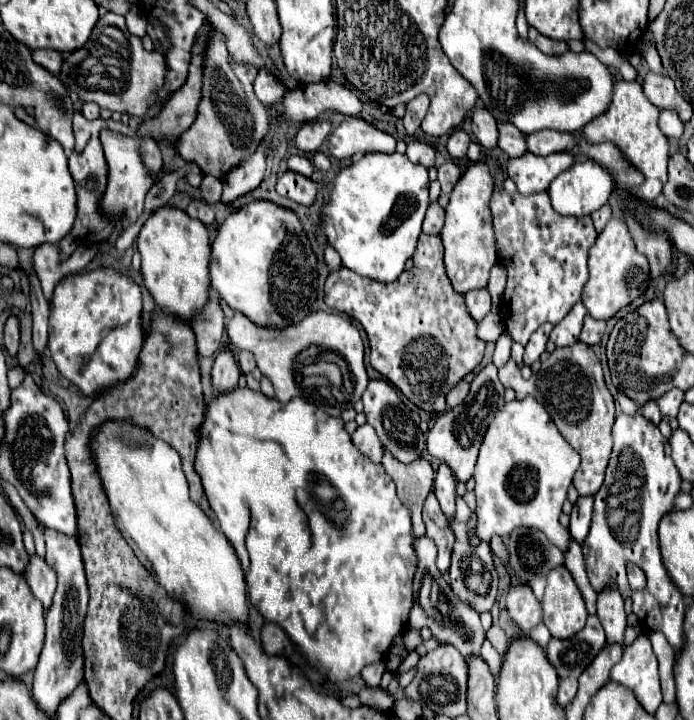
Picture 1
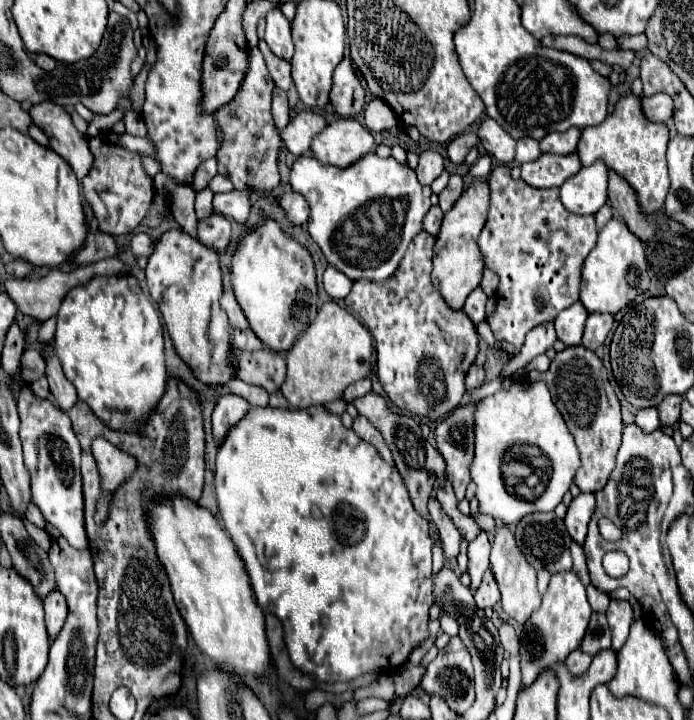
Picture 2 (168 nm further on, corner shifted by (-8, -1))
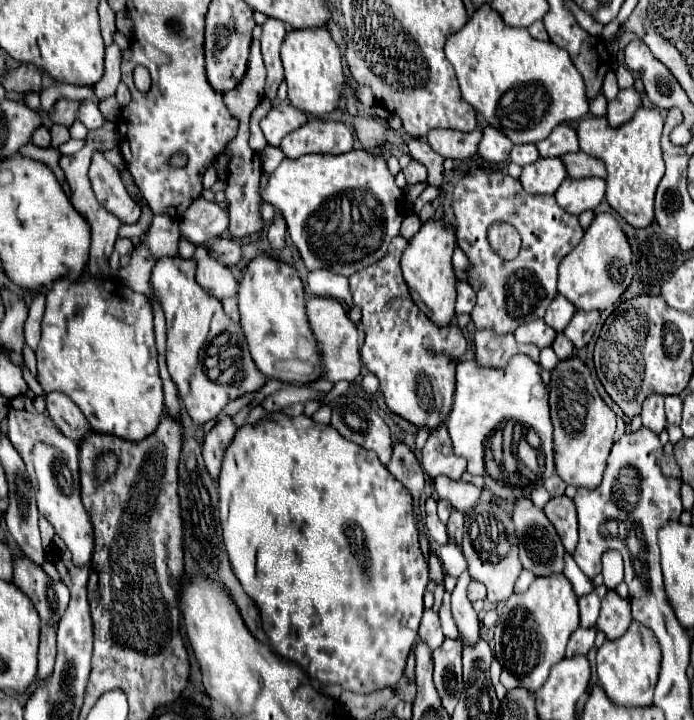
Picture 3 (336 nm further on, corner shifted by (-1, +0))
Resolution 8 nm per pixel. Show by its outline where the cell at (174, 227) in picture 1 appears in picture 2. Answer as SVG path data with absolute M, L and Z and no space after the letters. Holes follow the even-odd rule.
M176 228L162 234L162 238L156 242L156 250L148 258L144 272L150 296L162 312L178 356L190 366L192 374L200 382L212 386L212 380L216 380L216 374L210 368L214 344L220 342L220 338L222 342L230 340L226 336L230 332L230 324L226 312L220 308L222 272L218 254Z

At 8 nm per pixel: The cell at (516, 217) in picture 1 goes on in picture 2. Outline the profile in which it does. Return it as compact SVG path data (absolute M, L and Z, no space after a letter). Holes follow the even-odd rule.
M504 164L494 166L488 174L488 186L490 208L478 246L484 264L488 264L500 282L496 308L486 320L498 342L506 342L518 350L532 328L552 322L558 312L578 300L580 268L596 246L598 230L594 216L578 216L564 208L560 190L538 190L524 180L514 180L510 168Z

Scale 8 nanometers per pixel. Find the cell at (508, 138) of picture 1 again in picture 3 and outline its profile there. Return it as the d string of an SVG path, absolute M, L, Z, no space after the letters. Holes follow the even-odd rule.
M533 143L515 145L513 151L511 151L511 161L517 163L517 165L521 165L521 167L525 167L525 165L537 161L537 159L539 159L539 151L537 151L537 147Z

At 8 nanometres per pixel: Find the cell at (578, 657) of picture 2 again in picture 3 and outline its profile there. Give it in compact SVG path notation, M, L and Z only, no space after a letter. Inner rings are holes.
M577 629L571 639L569 639L569 645L567 645L567 657L577 657L577 655L587 655L589 649L593 647L595 643L595 635L597 635L597 629Z

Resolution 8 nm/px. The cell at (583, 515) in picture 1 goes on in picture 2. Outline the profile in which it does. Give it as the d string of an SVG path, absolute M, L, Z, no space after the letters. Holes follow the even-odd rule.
M580 494L580 496L576 496L570 502L568 512L564 516L564 524L566 524L572 540L578 542L580 546L586 540L586 530L588 530L590 516L592 516L592 494Z

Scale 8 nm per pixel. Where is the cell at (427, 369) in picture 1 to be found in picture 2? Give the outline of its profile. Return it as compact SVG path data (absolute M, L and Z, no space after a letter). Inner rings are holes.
M420 232L416 240L410 242L404 258L398 264L398 278L388 278L384 282L374 282L366 278L356 280L350 294L344 298L344 304L348 306L348 310L358 314L358 318L368 326L374 338L378 356L378 380L388 400L394 406L412 414L440 420L456 410L462 402L462 396L466 392L464 376L478 354L478 332L462 310L450 310L448 306L444 306L442 296L434 288L430 280L432 244L434 236L426 236L426 232Z

